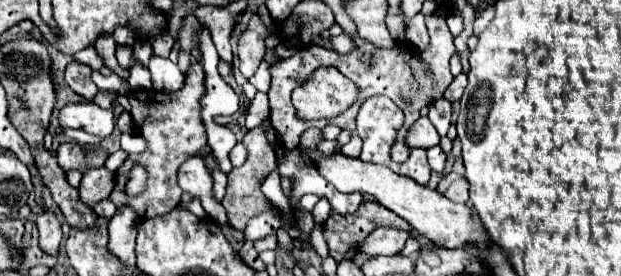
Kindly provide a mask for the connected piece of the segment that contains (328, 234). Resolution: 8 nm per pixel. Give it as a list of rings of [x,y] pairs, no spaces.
[[[364,200],[354,214],[338,214],[330,212],[326,224],[324,224],[324,240],[328,244],[330,256],[340,260],[354,260],[358,254],[358,246],[366,236],[378,228],[378,226],[392,226],[400,230],[412,230],[406,220],[400,216],[394,216],[394,212],[382,208],[382,204],[374,200]]]

